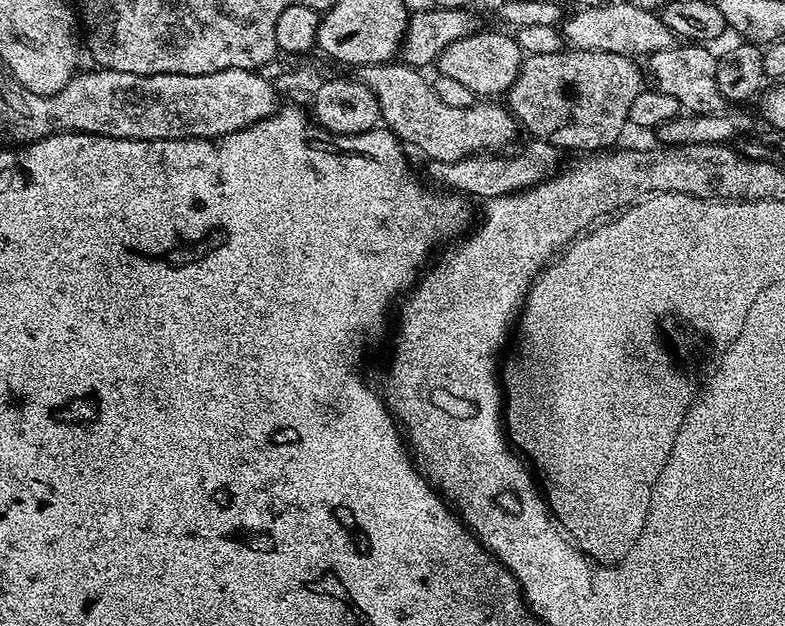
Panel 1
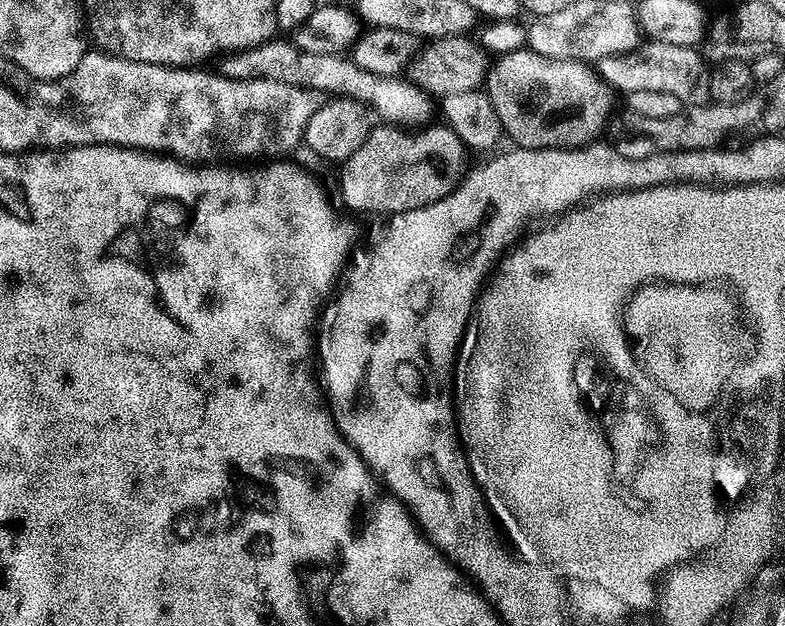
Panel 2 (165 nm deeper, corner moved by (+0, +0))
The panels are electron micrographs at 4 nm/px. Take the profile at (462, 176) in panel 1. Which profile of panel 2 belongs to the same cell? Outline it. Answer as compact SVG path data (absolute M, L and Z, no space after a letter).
M432 122L415 130L381 123L373 127L371 134L354 150L354 154L339 165L340 200L352 212L384 212L395 214L406 210L418 210L446 198L464 179L466 149L454 130L443 122Z

